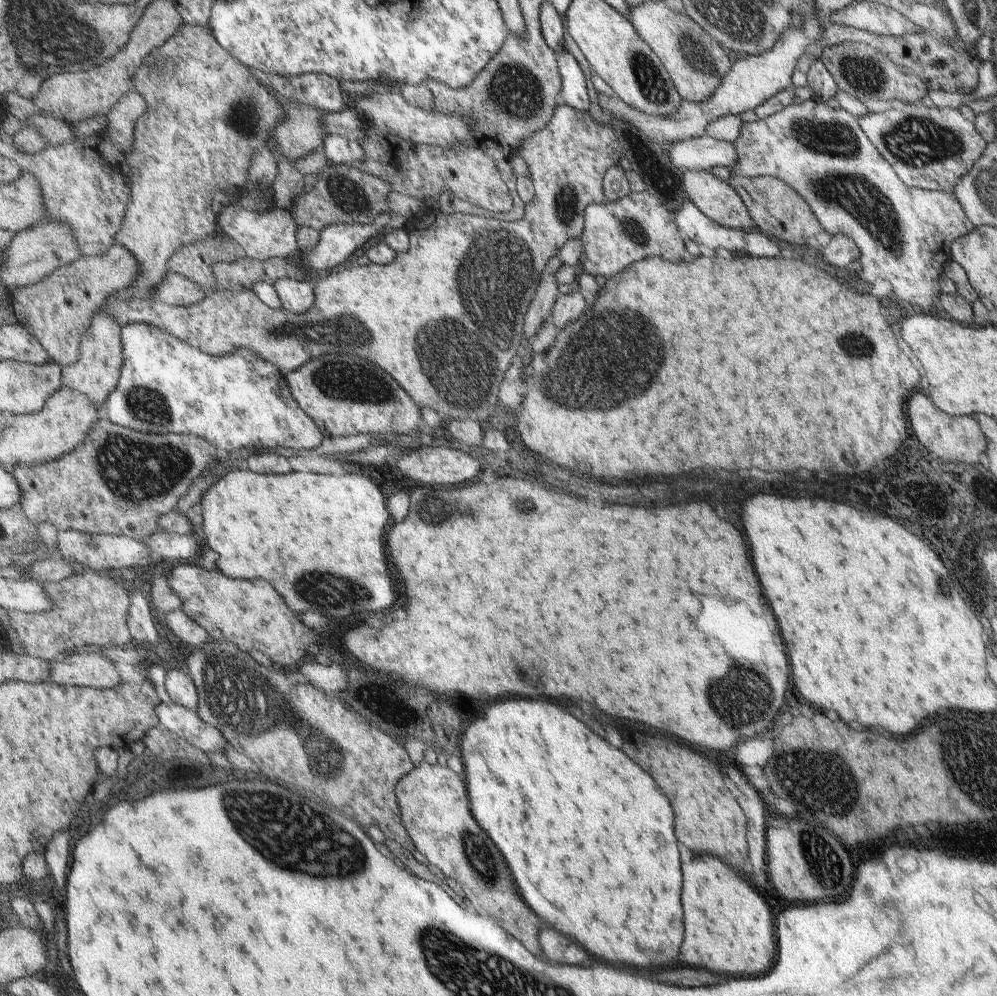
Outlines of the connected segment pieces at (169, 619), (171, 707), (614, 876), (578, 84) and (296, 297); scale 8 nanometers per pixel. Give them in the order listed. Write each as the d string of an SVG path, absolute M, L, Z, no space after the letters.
M182 608L178 611L166 613L164 619L168 628L182 642L195 649L212 640L205 627L197 624Z
M159 703L156 706L160 721L175 734L189 741L203 752L223 752L226 736L212 724L205 722L200 714L186 706L174 703Z
M513 698L485 706L485 710L465 726L465 732L461 732L457 749L465 766L465 778L469 778L468 794L469 802L473 802L473 818L477 818L477 822L481 822L480 826L485 826L485 834L489 834L489 838L497 842L497 850L501 850L501 854L505 854L505 862L509 862L509 870L513 874L513 880L517 882L517 890L521 890L521 898L525 898L525 902L529 902L529 906L533 906L533 910L541 914L541 920L545 920L557 932L569 934L569 938L581 942L585 950L589 950L591 954L595 954L605 962L625 964L633 968L665 966L675 962L683 936L681 904L679 904L681 862L677 854L677 840L673 836L673 810L669 808L667 798L661 794L661 790L657 788L657 784L651 780L649 774L645 774L623 752L619 752L617 748L595 736L577 718L573 718L565 710L559 712L559 706L547 700Z
M564 49L562 59L559 59L559 73L561 90L558 94L560 102L573 107L575 110L589 110L589 98L585 92L585 76L579 64L571 53Z
M279 279L275 284L283 308L299 315L308 313L315 304L313 286L314 284L300 279Z

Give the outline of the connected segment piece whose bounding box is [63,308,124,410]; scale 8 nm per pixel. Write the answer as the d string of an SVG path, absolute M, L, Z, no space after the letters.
M105 309L101 310L91 318L89 328L85 330L81 338L81 356L79 362L71 367L64 368L65 387L75 389L77 392L85 393L100 408L103 408L105 400L109 398L119 384L121 368L123 368L123 344L122 324L111 313Z

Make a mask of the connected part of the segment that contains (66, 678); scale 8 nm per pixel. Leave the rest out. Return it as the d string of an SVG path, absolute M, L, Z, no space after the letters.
M71 652L51 662L50 678L65 686L89 686L109 689L119 686L117 668L104 653Z

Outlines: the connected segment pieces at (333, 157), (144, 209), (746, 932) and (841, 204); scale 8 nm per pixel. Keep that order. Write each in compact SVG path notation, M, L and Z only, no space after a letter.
M327 134L323 149L333 165L359 167L366 160L366 150L349 137Z
M186 23L178 31L173 40L167 42L163 47L155 49L144 62L140 71L134 76L135 90L142 94L148 100L148 112L145 113L136 124L135 146L132 152L128 154L128 164L131 167L132 180L132 199L126 210L126 219L123 228L117 235L117 243L131 251L140 263L140 276L136 278L134 284L118 296L121 301L130 299L155 299L154 293L158 286L167 278L172 270L171 258L184 247L196 243L197 241L211 237L218 230L218 221L222 210L234 202L235 195L245 190L250 179L252 168L252 154L255 150L268 146L269 138L275 130L275 126L284 120L284 114L287 113L284 107L277 102L277 99L268 91L267 86L246 68L246 64L237 59L231 52L217 42L217 39L209 34L206 28L201 25L190 25Z
M706 854L685 862L685 946L681 946L681 956L687 966L755 976L769 970L775 944L776 930L763 898L728 863Z
M812 98L802 100L800 104L787 105L783 110L778 113L772 114L764 119L755 120L755 122L744 122L741 125L739 134L733 142L736 153L738 154L738 164L735 169L725 167L713 167L710 174L721 180L726 181L731 174L735 172L742 177L773 177L781 180L799 194L803 200L809 205L813 211L815 218L819 221L823 230L830 235L842 234L850 238L859 251L859 266L861 270L857 273L857 278L861 278L867 284L874 284L875 280L887 280L891 292L891 301L896 305L911 304L911 308L921 308L921 312L928 313L931 310L936 310L935 298L939 298L939 272L941 270L929 270L929 268L941 268L943 262L949 260L949 244L954 244L956 238L963 237L967 232L973 229L972 222L968 219L968 215L964 212L960 200L953 193L946 193L945 191L926 191L925 189L918 189L909 187L891 168L891 165L880 155L878 147L874 147L867 135L860 129L857 117L846 110L833 110L825 104L813 102Z

